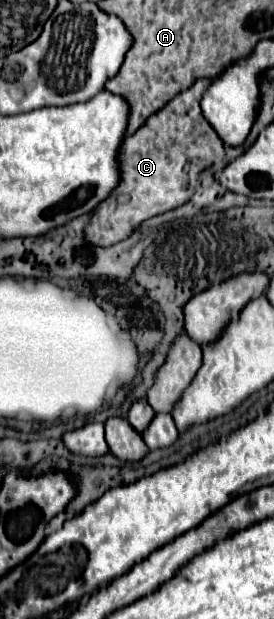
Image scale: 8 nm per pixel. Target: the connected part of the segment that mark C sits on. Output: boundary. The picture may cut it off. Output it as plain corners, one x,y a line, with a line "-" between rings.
198,79
190,89
176,95
164,109
156,111
146,123
120,147
120,183
104,203
96,205
88,227
84,227
84,239
96,247
108,247
124,241
142,221
176,209
186,203
198,187
200,173
216,163
224,155
224,143
202,117
200,99
212,79

